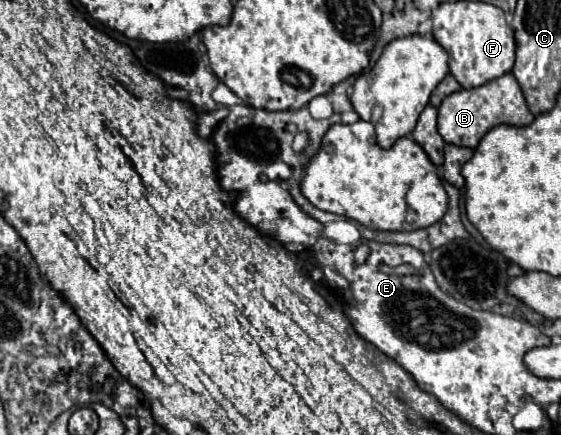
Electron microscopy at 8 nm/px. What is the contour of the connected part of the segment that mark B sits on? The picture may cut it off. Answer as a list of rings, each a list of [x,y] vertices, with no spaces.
[[[511,72],[499,76],[479,88],[459,90],[447,96],[439,106],[439,134],[447,144],[463,146],[463,148],[477,148],[483,134],[499,124],[509,126],[529,126],[533,116],[525,104],[523,92]]]

